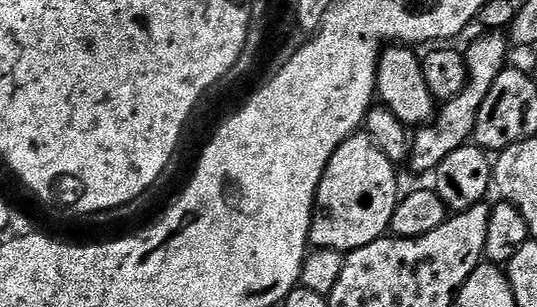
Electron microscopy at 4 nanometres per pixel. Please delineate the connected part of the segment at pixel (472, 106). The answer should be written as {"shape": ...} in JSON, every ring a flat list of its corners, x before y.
{"shape":[[484,31,481,34,464,53,468,68,468,82,464,90,454,99,443,102,431,123,420,125,411,134,412,150,408,152,406,165,416,173,431,174,440,166,442,159,450,155,450,151,458,151,458,147,469,144,474,131,474,119,478,119,478,107,482,107,482,99,486,99,494,79,498,79,498,75,509,64,509,38,500,31]]}

